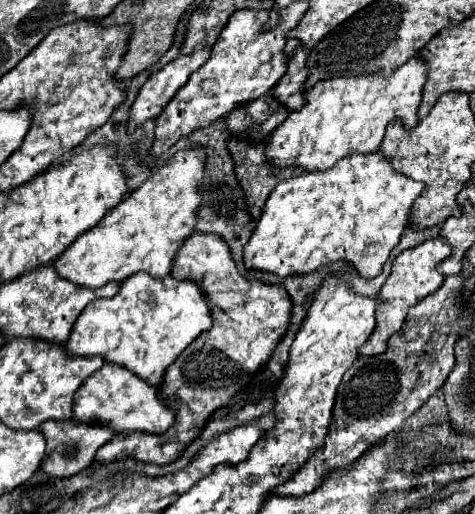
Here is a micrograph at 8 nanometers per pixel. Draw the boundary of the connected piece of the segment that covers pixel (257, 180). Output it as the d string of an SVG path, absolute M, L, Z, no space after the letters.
M231 138L227 148L231 148L231 158L235 158L235 176L239 178L239 186L243 186L247 212L253 220L257 220L271 190L279 184L279 180L283 182L297 176L297 168L279 170L269 164L265 158L265 144L247 146L247 142Z

